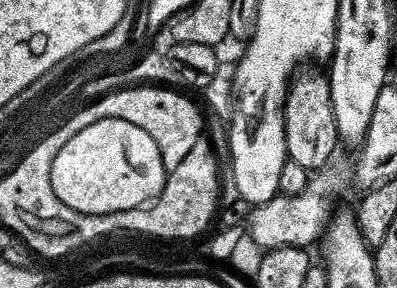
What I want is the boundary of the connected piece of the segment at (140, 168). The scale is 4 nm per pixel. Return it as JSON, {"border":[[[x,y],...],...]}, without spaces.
{"border":[[[106,118],[86,126],[86,130],[78,130],[62,150],[58,150],[58,158],[54,158],[54,166],[50,170],[50,182],[54,186],[54,194],[79,212],[88,216],[101,216],[107,212],[125,212],[131,208],[147,205],[160,195],[164,185],[164,159],[160,153],[161,145],[146,134],[146,130],[138,130],[134,122],[122,122],[118,118]]]}

